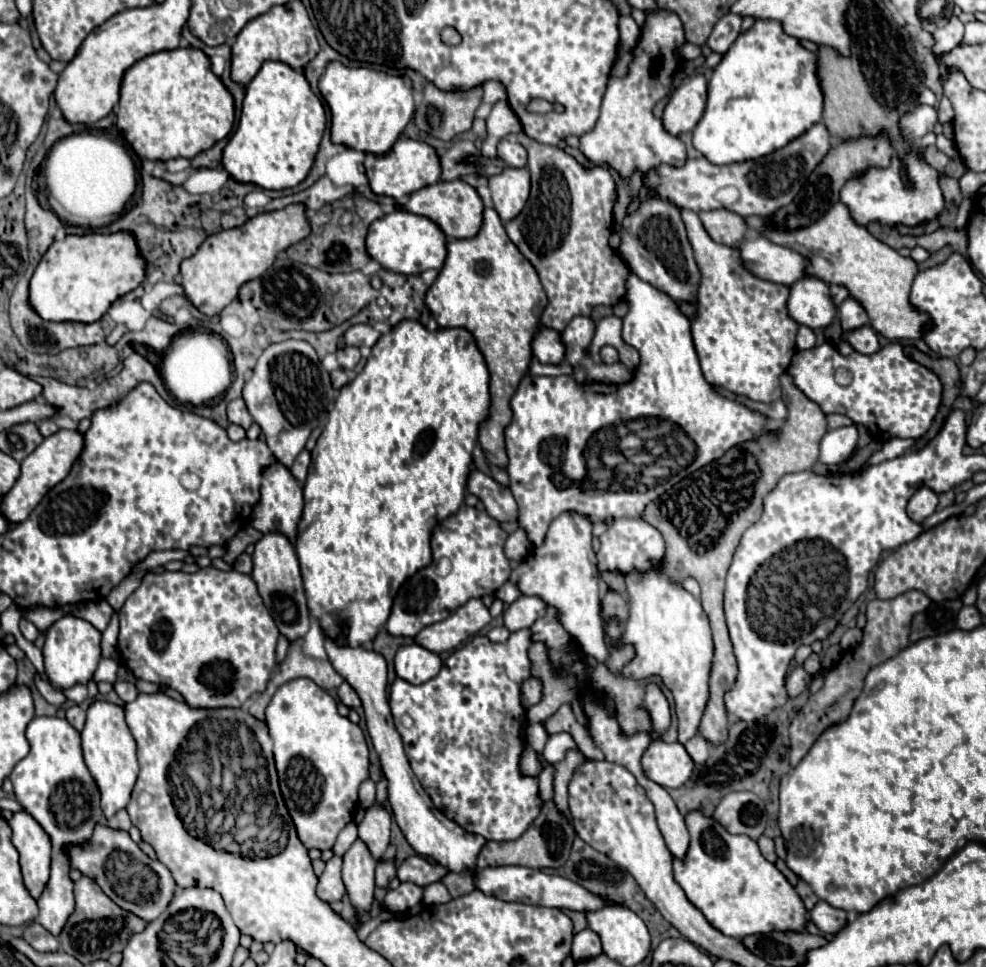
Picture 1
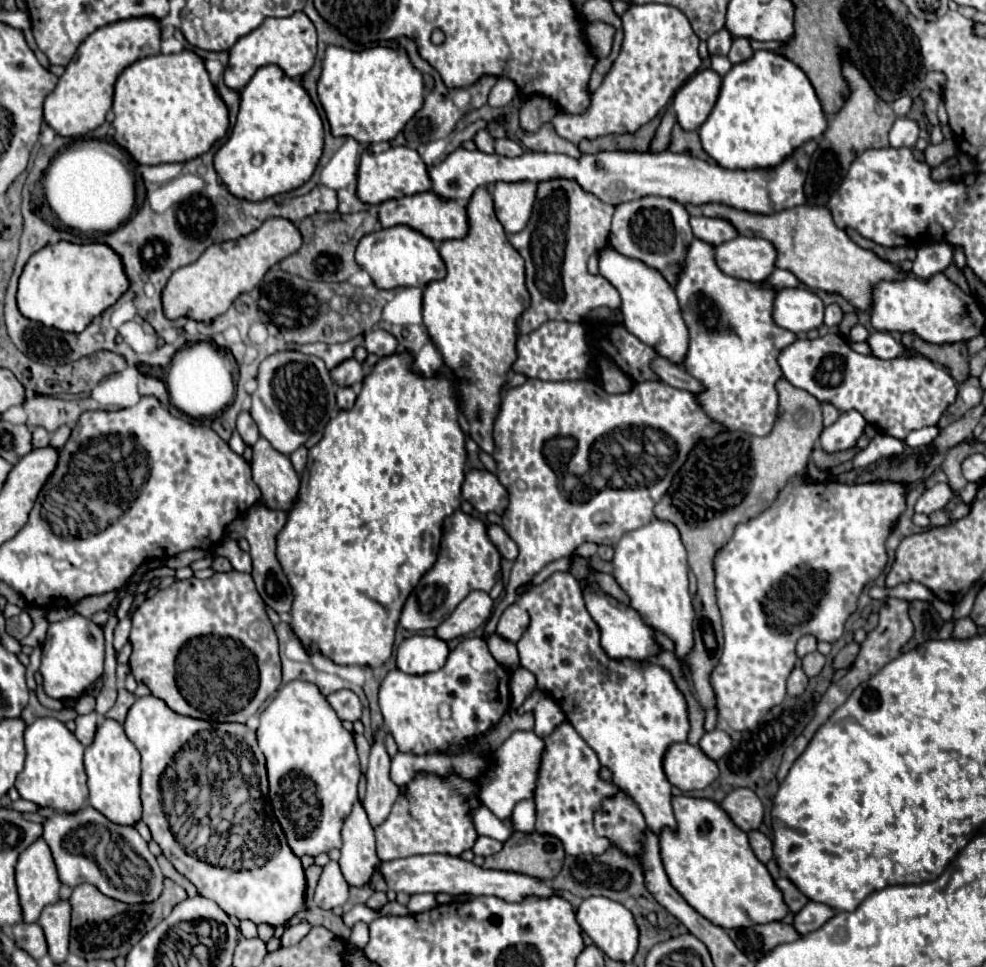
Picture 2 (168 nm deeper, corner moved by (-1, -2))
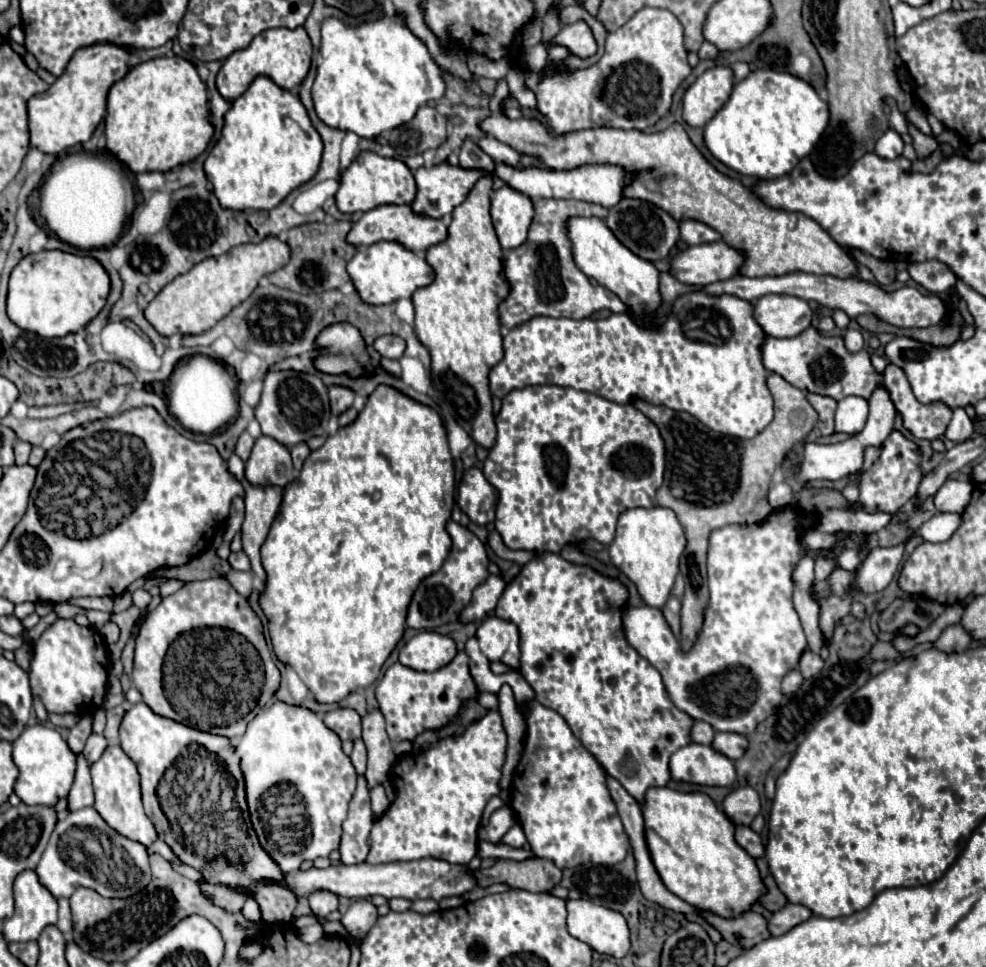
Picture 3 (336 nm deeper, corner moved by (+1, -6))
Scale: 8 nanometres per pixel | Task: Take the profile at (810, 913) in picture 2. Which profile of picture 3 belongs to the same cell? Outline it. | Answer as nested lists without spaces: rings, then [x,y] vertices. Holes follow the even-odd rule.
[[[788,903],[784,909],[772,915],[772,919],[768,921],[768,929],[774,937],[780,937],[788,933],[788,929],[794,929],[796,925],[800,925],[800,921],[808,921],[808,917],[812,917],[812,911],[808,907]]]

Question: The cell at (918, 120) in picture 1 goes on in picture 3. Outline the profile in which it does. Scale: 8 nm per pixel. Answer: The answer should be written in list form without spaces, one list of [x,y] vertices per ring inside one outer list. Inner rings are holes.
[[[888,129],[878,141],[876,141],[876,153],[880,157],[886,157],[886,159],[896,159],[902,155],[902,149],[904,149],[904,141],[900,137],[900,133],[896,133],[894,129]]]

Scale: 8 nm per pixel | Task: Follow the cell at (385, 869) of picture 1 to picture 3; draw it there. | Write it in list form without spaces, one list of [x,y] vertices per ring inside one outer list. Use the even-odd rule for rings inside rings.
[[[360,899],[350,905],[350,909],[342,915],[340,921],[350,931],[350,935],[364,937],[368,933],[368,929],[376,923],[376,919],[378,919],[376,905],[368,899]]]

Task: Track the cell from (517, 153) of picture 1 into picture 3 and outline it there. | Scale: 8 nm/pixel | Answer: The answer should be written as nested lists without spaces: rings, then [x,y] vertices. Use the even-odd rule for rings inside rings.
[[[484,137],[478,141],[480,149],[484,153],[488,153],[496,163],[506,163],[506,165],[512,165],[516,167],[518,165],[518,159],[520,159],[520,153],[516,149],[512,149],[510,145],[494,139],[494,137]]]

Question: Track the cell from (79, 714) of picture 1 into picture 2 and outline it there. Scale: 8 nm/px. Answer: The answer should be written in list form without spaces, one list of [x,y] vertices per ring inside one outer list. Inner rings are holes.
[[[88,713],[88,715],[76,717],[76,731],[74,731],[74,735],[76,735],[76,739],[78,739],[84,747],[88,747],[88,745],[94,741],[98,723],[100,723],[100,719],[98,719],[96,713]]]

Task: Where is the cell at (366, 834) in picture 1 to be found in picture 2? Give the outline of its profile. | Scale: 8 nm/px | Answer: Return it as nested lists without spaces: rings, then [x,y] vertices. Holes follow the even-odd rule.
[[[380,727],[374,735],[374,743],[370,749],[370,761],[368,761],[368,789],[364,797],[364,809],[370,817],[370,825],[378,827],[390,813],[400,789],[390,779],[390,755],[384,747],[386,729]]]

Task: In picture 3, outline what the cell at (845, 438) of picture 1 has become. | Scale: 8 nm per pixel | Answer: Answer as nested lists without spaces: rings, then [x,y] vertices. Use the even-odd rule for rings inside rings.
[[[846,397],[836,409],[836,433],[860,433],[868,417],[868,401],[862,397]]]

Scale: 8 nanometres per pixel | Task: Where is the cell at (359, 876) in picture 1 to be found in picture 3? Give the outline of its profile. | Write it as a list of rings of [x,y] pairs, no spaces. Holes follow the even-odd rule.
[[[358,777],[358,789],[352,797],[348,817],[342,825],[340,855],[342,863],[364,863],[370,851],[368,837],[372,829],[372,809],[366,779]]]

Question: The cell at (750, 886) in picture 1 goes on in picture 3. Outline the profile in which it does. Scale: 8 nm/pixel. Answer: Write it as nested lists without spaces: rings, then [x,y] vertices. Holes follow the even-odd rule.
[[[654,787],[646,793],[642,813],[656,871],[666,889],[682,901],[696,909],[712,909],[720,917],[736,917],[766,895],[756,861],[736,845],[734,823],[708,795]]]

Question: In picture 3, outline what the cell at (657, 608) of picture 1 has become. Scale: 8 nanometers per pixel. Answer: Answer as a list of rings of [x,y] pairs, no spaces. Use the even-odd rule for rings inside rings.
[[[652,507],[652,509],[628,509],[618,519],[618,529],[614,543],[608,547],[610,561],[618,567],[638,589],[642,601],[650,607],[664,607],[672,595],[674,579],[678,575],[680,555],[684,551],[686,539],[684,531],[672,509]]]

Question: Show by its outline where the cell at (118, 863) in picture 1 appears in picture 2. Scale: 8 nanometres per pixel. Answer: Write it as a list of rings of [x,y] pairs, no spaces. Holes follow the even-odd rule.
[[[86,805],[76,813],[56,813],[48,817],[44,823],[44,841],[52,851],[60,883],[64,885],[76,887],[80,883],[92,883],[106,897],[124,903],[154,901],[162,891],[164,875],[140,833],[126,825],[106,821],[92,805]]]

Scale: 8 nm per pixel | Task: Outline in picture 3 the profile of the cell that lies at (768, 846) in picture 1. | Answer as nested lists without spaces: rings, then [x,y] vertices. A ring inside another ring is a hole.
[[[738,825],[738,827],[736,827],[736,841],[738,841],[738,845],[740,845],[750,857],[754,857],[754,859],[764,857],[764,853],[766,853],[760,835],[754,833],[750,827]]]

